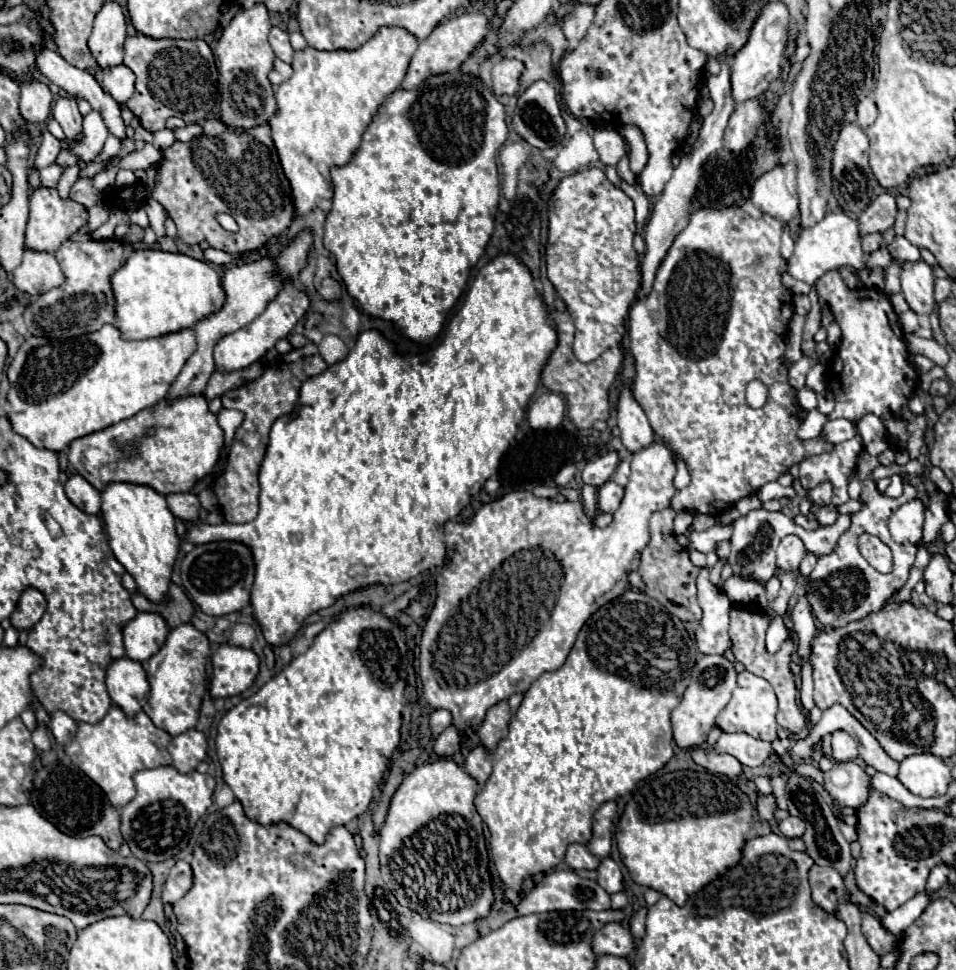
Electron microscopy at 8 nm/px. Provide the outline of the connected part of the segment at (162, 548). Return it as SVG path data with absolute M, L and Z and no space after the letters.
M110 483L100 491L100 497L100 515L104 519L110 549L124 569L136 579L138 591L154 603L162 601L170 585L170 573L180 545L174 515L170 513L164 495L148 485Z

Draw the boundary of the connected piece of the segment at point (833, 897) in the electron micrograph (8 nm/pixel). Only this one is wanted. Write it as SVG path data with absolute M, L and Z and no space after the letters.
M814 865L810 869L810 887L812 887L814 903L828 913L836 913L838 899L844 893L842 877L838 875L838 871L832 867Z

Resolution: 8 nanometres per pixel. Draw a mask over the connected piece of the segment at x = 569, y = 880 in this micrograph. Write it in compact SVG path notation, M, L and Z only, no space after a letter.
M550 871L550 873L544 873L518 903L514 903L516 915L530 915L530 913L542 913L542 911L570 911L570 909L572 911L610 909L610 895L596 881L582 879L574 871Z

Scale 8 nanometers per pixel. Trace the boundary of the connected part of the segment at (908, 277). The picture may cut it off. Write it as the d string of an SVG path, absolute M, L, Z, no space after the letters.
M916 261L914 265L902 265L900 269L900 283L902 293L912 311L918 315L930 315L936 307L934 301L934 281L932 269L926 261Z

